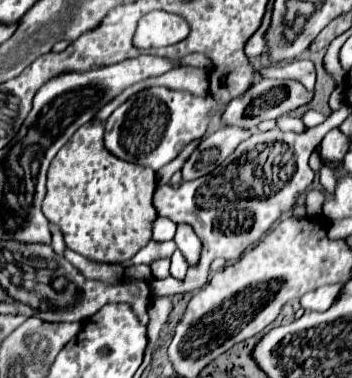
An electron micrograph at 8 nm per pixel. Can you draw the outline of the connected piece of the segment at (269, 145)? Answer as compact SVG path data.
M326 122L306 130L304 134L282 132L280 128L256 132L212 174L192 182L182 182L178 187L158 186L154 192L157 213L170 218L174 224L190 224L202 242L202 258L198 266L190 268L182 282L170 276L166 280L158 280L158 286L170 286L170 292L174 294L200 290L208 280L208 266L214 258L234 260L240 258L246 248L256 244L312 184L314 172L308 166L308 158L324 136Z

